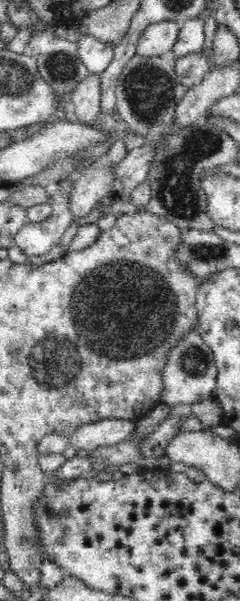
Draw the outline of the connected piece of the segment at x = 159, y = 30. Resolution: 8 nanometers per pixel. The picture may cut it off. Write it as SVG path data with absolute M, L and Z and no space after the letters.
M163 21L150 24L138 38L137 55L161 56L178 41L181 26L178 22Z

